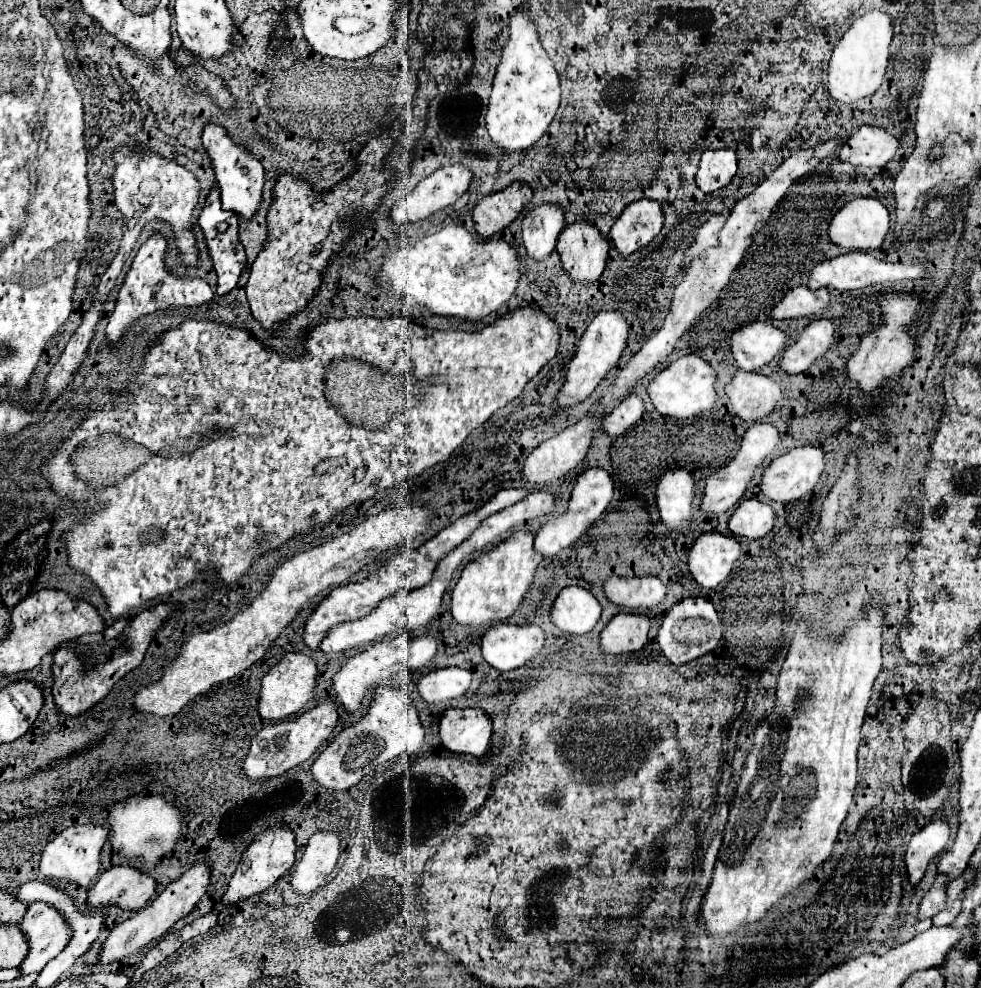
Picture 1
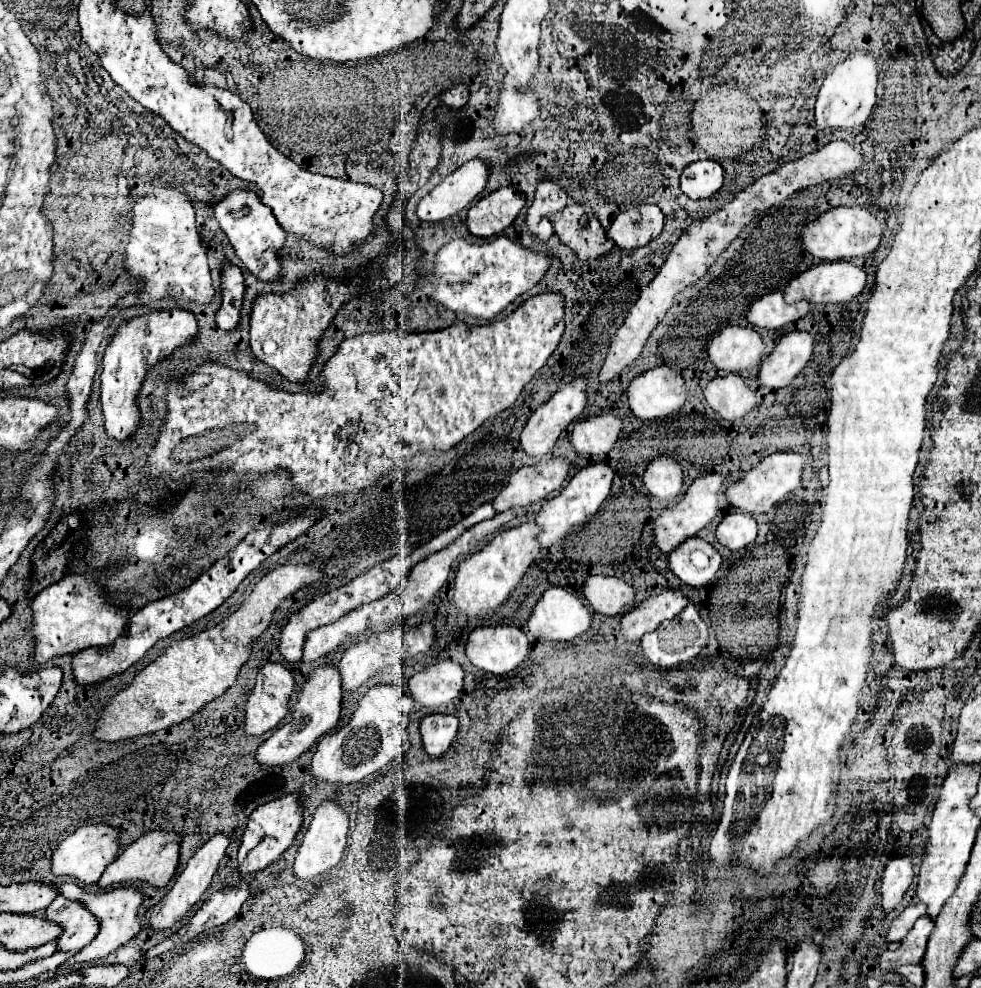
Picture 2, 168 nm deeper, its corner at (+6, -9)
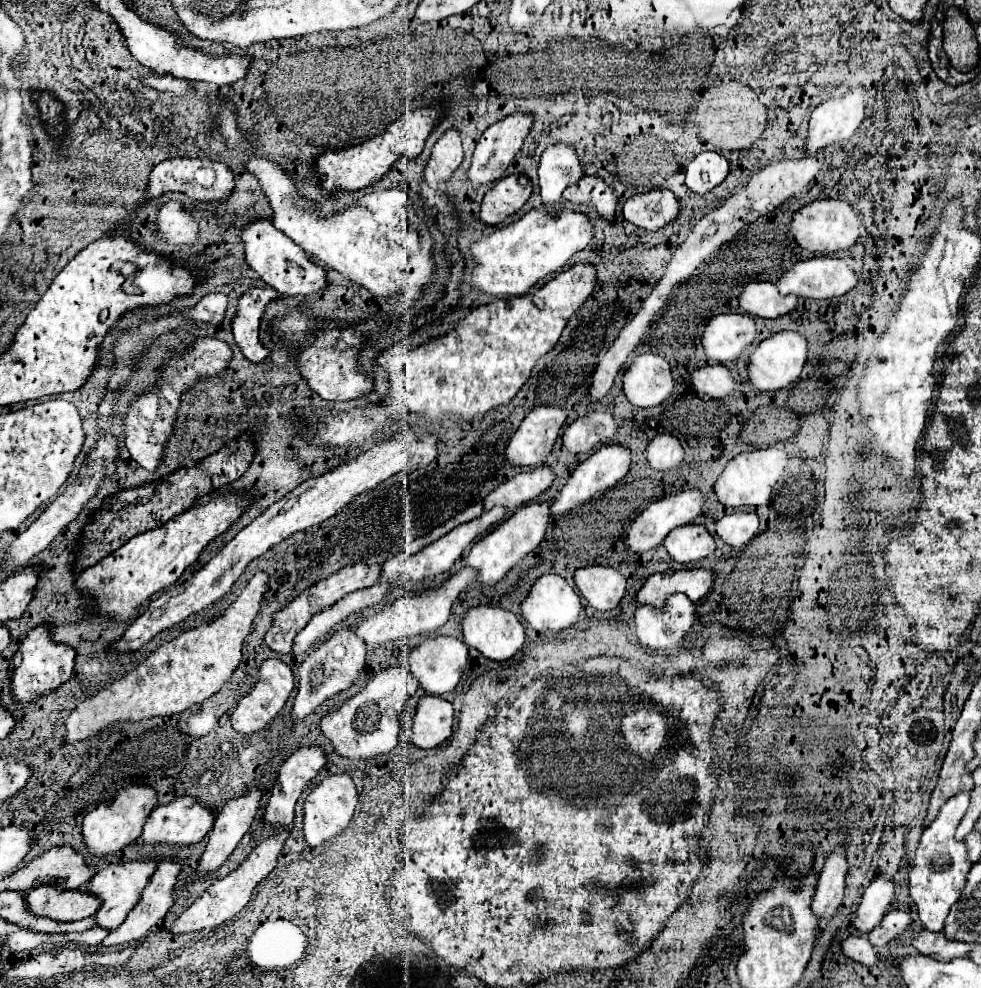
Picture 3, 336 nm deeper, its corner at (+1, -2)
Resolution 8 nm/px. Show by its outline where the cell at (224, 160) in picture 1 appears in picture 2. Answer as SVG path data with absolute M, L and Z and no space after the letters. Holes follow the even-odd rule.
M237 188L237 190L227 192L223 200L219 200L213 206L213 210L215 210L215 218L221 230L227 234L231 246L235 248L235 254L241 258L245 268L253 272L259 280L265 280L265 282L275 280L281 272L277 254L281 252L285 244L285 232L283 228L279 228L279 222L275 220L275 214L271 212L271 208L267 208L255 192Z

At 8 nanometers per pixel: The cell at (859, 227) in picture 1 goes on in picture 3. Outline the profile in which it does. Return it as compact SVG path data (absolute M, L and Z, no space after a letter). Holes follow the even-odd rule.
M822 199L822 201L804 205L792 215L790 233L802 249L808 249L812 253L834 253L856 245L856 241L860 239L860 227L862 227L862 221L848 203L838 199Z

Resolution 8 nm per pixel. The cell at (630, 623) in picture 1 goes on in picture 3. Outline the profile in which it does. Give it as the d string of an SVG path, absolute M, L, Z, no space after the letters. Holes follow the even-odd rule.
M682 569L682 571L666 571L654 573L646 579L642 589L638 591L638 603L648 603L654 607L664 605L664 599L672 593L684 591L690 601L700 601L712 591L714 573L708 569Z

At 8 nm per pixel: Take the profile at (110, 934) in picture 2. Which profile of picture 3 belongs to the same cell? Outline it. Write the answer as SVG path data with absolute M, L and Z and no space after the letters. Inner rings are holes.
M166 859L158 865L158 871L152 875L150 883L148 883L148 889L144 889L142 893L142 899L140 903L132 909L132 913L126 917L126 921L114 929L104 941L102 941L102 947L116 947L116 945L124 945L124 943L132 943L132 941L138 941L142 939L152 927L156 927L164 917L166 913L174 907L174 887L176 887L176 881L178 881L178 875L182 871L182 863L178 863L178 859Z

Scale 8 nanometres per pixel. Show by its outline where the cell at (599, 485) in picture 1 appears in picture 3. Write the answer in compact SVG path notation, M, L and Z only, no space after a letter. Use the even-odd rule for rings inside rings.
M604 445L604 447L600 447L594 455L590 455L586 461L582 461L574 469L574 473L570 475L562 493L552 501L552 507L550 507L552 513L554 515L568 513L568 511L576 509L578 505L586 503L588 499L592 499L596 493L602 493L602 491L614 487L620 479L626 477L626 473L630 471L630 465L632 465L632 455L630 455L628 447L624 447L624 445Z

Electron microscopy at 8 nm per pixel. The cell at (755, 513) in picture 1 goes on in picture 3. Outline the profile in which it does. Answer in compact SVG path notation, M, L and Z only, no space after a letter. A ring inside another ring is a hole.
M746 511L728 513L716 523L716 533L724 543L742 547L758 533L758 515Z

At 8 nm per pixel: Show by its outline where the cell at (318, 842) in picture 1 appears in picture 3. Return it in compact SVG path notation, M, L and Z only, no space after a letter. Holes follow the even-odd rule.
M334 773L334 775L324 777L310 791L310 795L306 797L306 803L304 803L304 837L306 837L306 843L310 847L318 847L326 839L336 837L350 823L354 809L356 809L356 803L358 803L358 793L356 793L356 785L354 785L350 773Z

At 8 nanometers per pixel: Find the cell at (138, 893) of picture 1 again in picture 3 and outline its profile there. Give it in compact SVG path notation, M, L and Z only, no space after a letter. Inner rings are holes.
M176 797L168 805L158 805L144 825L144 833L140 837L142 843L172 843L172 845L190 845L204 839L204 835L214 827L214 811L208 805L196 801L194 797Z

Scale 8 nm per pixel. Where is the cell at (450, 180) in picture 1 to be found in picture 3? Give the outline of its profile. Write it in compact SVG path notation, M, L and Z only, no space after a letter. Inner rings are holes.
M516 111L508 117L504 117L502 121L490 125L484 135L480 137L478 145L476 145L476 151L474 151L474 159L472 159L472 167L468 171L468 183L472 187L478 187L478 185L484 185L484 183L494 183L498 181L506 167L514 161L514 155L520 151L524 139L528 137L530 133L530 127L534 123L534 115L532 113L522 113L522 111Z

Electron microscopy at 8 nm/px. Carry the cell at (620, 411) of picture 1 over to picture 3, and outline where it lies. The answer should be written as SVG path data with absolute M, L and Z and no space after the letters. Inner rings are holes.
M592 411L586 413L584 417L578 417L566 427L562 443L570 453L580 455L610 443L614 435L616 435L614 417L606 411Z

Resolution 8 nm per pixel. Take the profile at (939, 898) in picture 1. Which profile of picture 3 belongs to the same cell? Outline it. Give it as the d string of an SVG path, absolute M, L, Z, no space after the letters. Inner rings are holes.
M892 911L888 913L880 925L876 925L876 929L872 929L868 933L868 941L872 941L874 947L882 947L888 941L892 941L896 935L900 935L904 929L908 929L908 925L912 923L910 913L906 911Z

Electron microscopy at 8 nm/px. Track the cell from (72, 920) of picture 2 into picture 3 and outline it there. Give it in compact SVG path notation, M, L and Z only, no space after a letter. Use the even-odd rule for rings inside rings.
M156 859L146 861L128 861L128 863L110 863L106 869L98 871L94 879L86 885L86 891L102 897L102 907L96 913L96 925L106 929L116 929L122 925L122 921L128 917L128 913L134 909L134 905L140 901L144 887L148 885L152 871L158 869Z

